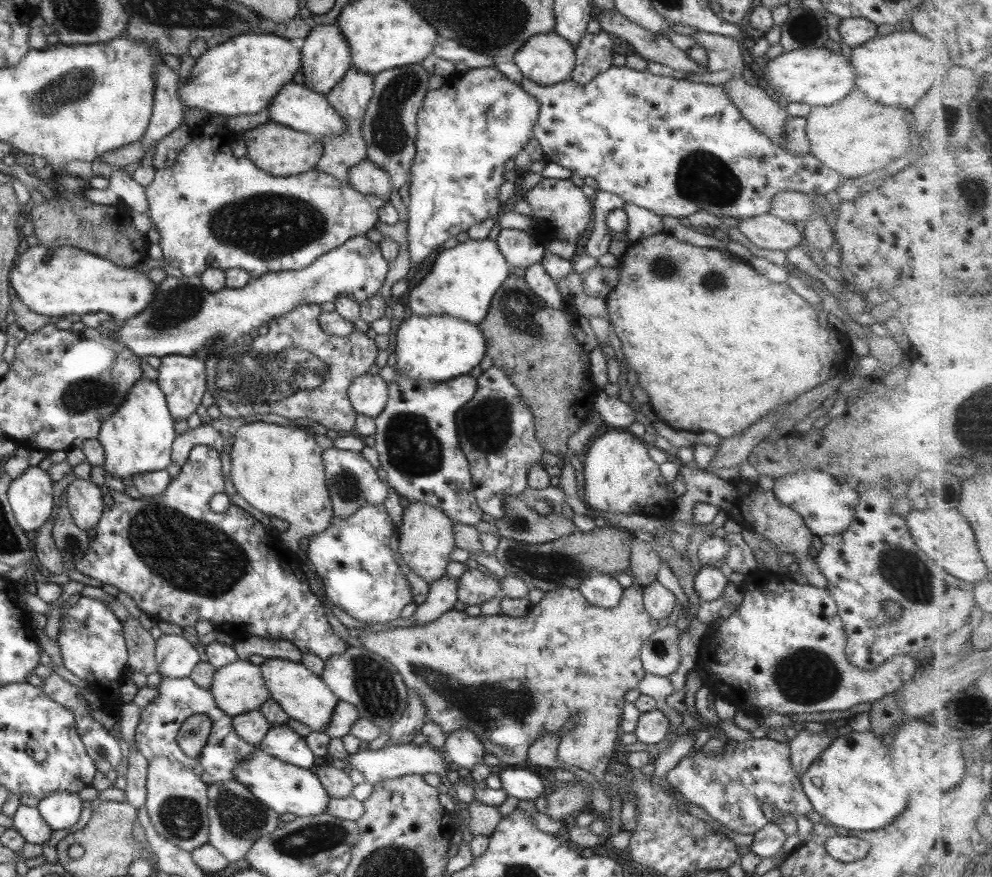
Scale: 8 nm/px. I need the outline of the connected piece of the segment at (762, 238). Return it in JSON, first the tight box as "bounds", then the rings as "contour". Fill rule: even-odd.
{"bounds":[737,212,804,252],"contour":[[[768,212],[756,217],[739,219],[737,228],[749,242],[759,249],[786,252],[788,249],[802,246],[804,242],[801,227],[783,222]]]}

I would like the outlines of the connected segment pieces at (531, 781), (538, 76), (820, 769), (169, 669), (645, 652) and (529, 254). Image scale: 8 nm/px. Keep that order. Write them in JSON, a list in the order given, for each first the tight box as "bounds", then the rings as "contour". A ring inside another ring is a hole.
[{"bounds":[497,765,545,800],"contour":[[[527,765],[522,766],[506,766],[502,767],[501,771],[497,774],[501,781],[501,789],[506,794],[517,798],[517,800],[535,800],[538,796],[545,796],[543,793],[543,785],[541,782],[541,776],[538,771]]]},{"bounds":[511,31,575,85],"contour":[[[554,31],[539,33],[513,54],[511,60],[523,77],[538,85],[563,82],[575,64],[574,46]]]},{"bounds":[801,731,907,833],"contour":[[[850,731],[833,739],[801,775],[802,791],[810,802],[813,812],[817,812],[824,822],[852,833],[864,833],[887,826],[895,816],[901,814],[901,810],[907,804],[907,792],[895,778],[895,772],[891,770],[891,758],[885,748],[887,745],[881,742],[881,737],[876,737],[871,732]]]},{"bounds":[154,634,199,678],"contour":[[[162,634],[154,644],[157,672],[167,678],[185,678],[197,665],[199,656],[193,645],[175,634]]]},{"bounds":[638,625,680,676],"contour":[[[667,625],[650,634],[638,653],[645,673],[667,676],[676,670],[680,662],[677,648],[679,636],[680,632],[674,625]]]},{"bounds":[495,229,543,270],"contour":[[[501,229],[495,243],[510,270],[516,266],[527,268],[539,263],[543,254],[543,248],[537,239],[517,230]]]}]

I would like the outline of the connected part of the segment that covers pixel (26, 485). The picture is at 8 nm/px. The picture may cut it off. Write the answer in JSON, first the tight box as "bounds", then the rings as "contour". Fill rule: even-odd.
{"bounds":[6,465,53,536],"contour":[[[29,465],[7,486],[6,497],[14,519],[29,536],[49,518],[53,508],[52,485],[47,471]]]}

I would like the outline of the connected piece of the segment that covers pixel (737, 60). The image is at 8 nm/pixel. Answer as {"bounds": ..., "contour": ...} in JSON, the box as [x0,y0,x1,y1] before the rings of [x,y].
{"bounds":[689,31,748,78],"contour":[[[703,31],[694,32],[689,37],[693,37],[695,44],[705,49],[708,72],[729,70],[733,74],[732,78],[741,78],[741,70],[748,59],[741,56],[741,47],[735,39]]]}

